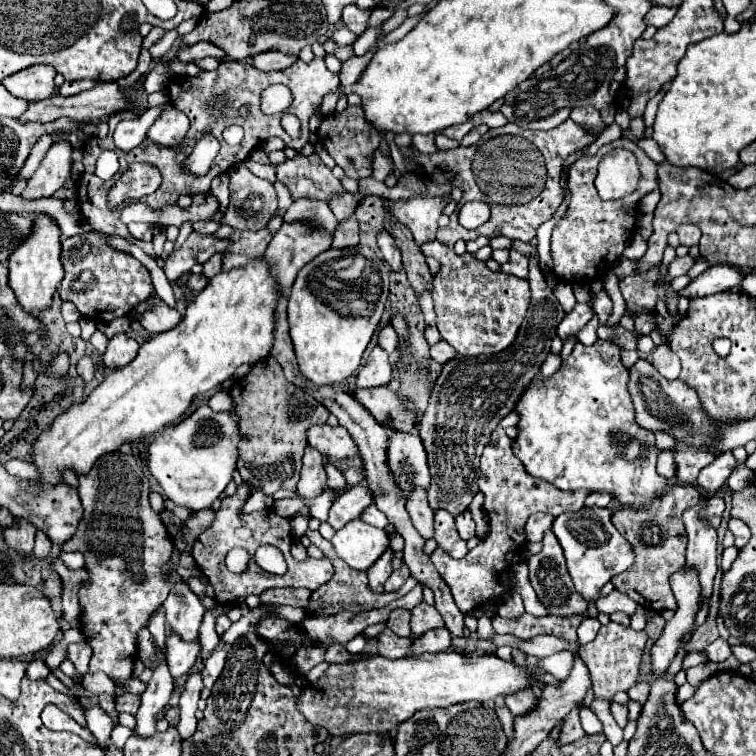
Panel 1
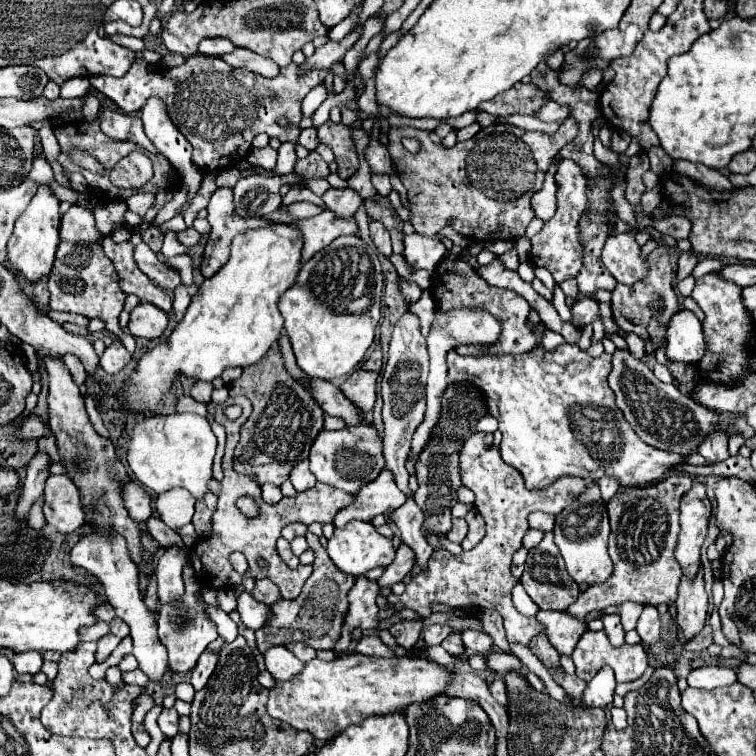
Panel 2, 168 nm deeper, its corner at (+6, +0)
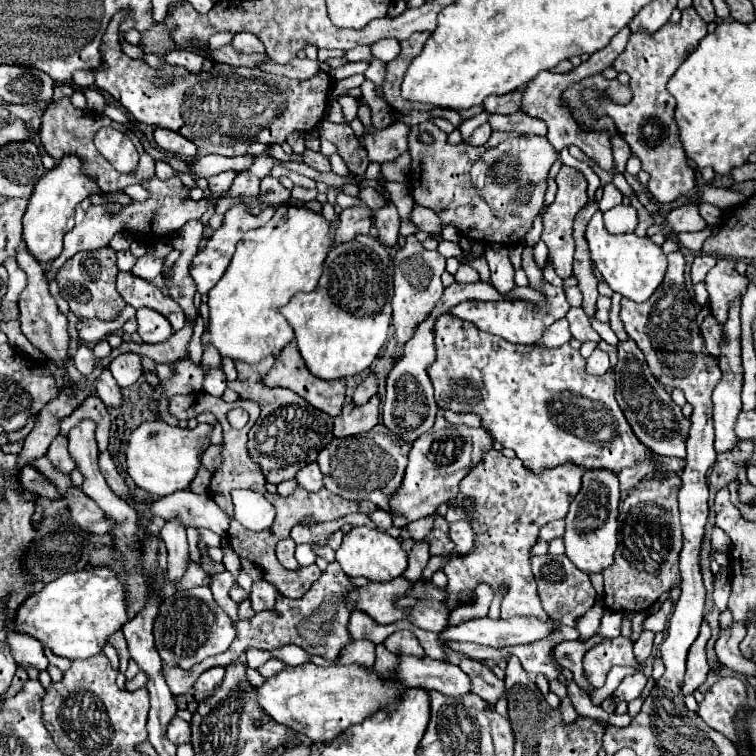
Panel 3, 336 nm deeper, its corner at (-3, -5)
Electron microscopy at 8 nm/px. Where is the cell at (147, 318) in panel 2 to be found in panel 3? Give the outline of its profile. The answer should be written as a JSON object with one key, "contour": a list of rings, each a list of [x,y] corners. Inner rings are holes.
{"contour":[[[138,310],[136,320],[138,320],[138,334],[148,344],[158,344],[172,336],[170,322],[154,310]]]}

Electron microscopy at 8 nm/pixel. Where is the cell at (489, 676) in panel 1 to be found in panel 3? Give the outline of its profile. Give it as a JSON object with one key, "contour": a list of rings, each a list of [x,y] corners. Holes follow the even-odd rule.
{"contour":[[[304,662],[294,668],[284,668],[272,678],[266,678],[264,684],[256,688],[256,700],[262,710],[282,726],[292,728],[314,742],[332,742],[346,728],[360,724],[364,718],[376,714],[388,704],[398,702],[402,692],[404,688],[394,678],[384,682],[374,670],[356,664],[332,664],[328,668],[320,668],[316,664]]]}

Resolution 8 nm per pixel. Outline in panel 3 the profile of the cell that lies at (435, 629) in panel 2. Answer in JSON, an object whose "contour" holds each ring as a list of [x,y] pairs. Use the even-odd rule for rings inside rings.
{"contour":[[[514,616],[510,620],[492,620],[492,618],[474,618],[458,626],[450,626],[440,634],[440,642],[458,640],[474,642],[492,648],[506,648],[518,644],[532,644],[550,636],[560,624],[556,620],[538,620],[528,616]]]}

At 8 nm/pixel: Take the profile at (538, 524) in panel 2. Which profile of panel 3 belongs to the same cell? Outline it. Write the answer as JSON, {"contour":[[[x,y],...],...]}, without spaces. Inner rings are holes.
{"contour":[[[552,520],[540,530],[540,538],[546,542],[554,538],[562,538],[562,534],[564,534],[564,520]]]}

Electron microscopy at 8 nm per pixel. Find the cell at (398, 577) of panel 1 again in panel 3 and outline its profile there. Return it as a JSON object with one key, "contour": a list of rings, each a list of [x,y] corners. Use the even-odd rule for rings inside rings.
{"contour":[[[404,540],[402,542],[402,548],[408,552],[408,568],[404,572],[404,578],[416,582],[422,578],[422,570],[426,568],[428,560],[430,560],[430,544],[426,540]]]}

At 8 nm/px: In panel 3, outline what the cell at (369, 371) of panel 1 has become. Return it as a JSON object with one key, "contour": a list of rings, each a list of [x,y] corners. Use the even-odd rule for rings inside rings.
{"contour":[[[372,396],[370,402],[364,406],[346,404],[342,408],[342,414],[334,418],[334,436],[346,438],[372,430],[378,424],[378,404],[380,404],[378,396]]]}

